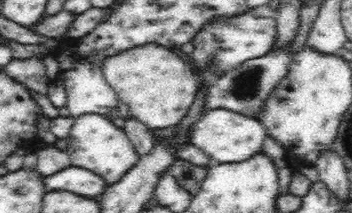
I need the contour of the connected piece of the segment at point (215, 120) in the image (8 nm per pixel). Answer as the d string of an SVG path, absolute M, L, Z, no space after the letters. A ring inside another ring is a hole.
M224 108L207 110L194 122L188 132L190 144L200 148L203 154L221 163L239 163L263 150L266 127L258 119L243 116Z

